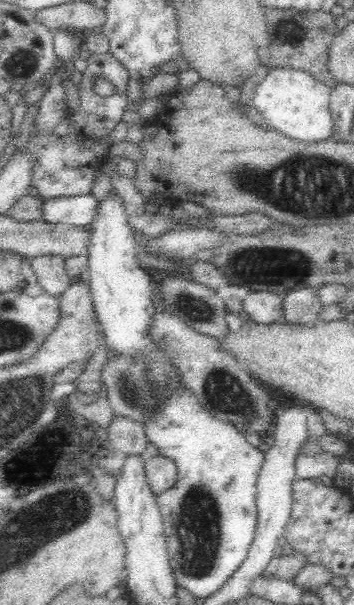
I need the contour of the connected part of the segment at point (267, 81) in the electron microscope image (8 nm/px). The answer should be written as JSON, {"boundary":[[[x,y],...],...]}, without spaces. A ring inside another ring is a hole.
{"boundary":[[[273,63],[269,71],[253,89],[251,104],[259,117],[270,129],[275,129],[287,137],[303,141],[321,141],[329,137],[331,131],[330,93],[326,83],[319,81],[304,69],[291,65]]]}

